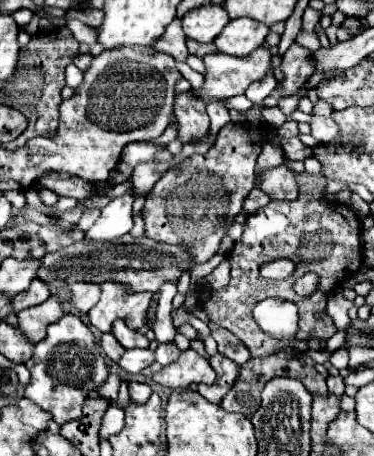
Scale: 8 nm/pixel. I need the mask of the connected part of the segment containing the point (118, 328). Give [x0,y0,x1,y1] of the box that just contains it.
[112,319,148,349]

